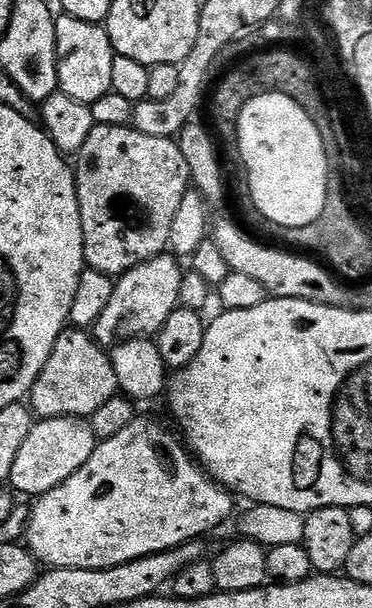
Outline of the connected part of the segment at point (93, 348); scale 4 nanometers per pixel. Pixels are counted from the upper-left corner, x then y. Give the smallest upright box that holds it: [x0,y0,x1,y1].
[31,328,119,418]

